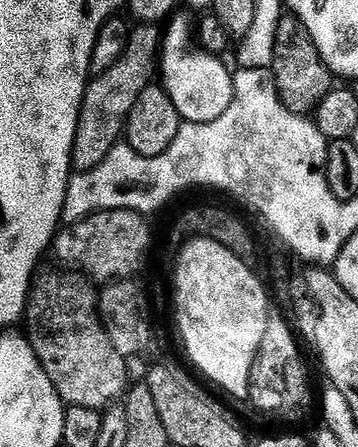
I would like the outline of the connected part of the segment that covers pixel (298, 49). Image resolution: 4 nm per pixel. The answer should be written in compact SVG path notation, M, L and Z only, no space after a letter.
M292 18L281 19L277 30L276 56L273 58L270 71L276 77L280 100L286 106L286 110L290 110L295 116L307 117L315 113L334 88L334 77L322 62L314 42Z

